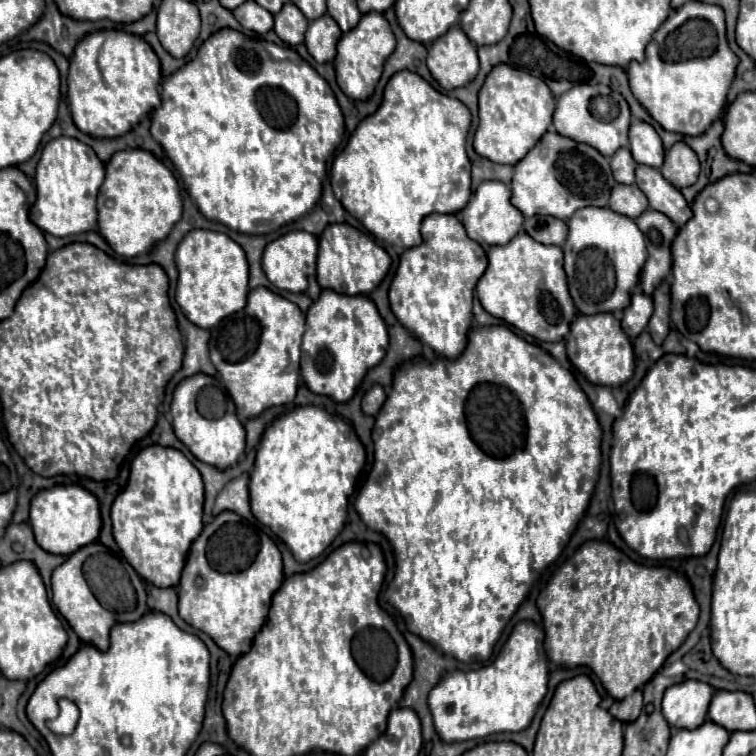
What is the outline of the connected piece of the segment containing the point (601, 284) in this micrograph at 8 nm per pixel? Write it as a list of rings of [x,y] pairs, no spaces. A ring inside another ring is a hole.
[[[581,208],[569,218],[567,226],[569,236],[561,248],[575,310],[579,314],[623,310],[637,290],[639,274],[647,260],[645,236],[631,218],[617,214],[611,208]]]

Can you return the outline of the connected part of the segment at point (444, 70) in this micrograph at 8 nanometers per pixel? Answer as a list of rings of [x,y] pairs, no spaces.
[[[453,26],[429,46],[427,68],[445,90],[467,86],[479,72],[477,48],[459,26]]]

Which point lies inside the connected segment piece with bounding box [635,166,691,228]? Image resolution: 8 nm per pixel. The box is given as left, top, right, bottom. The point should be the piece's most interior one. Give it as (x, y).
(663, 197)

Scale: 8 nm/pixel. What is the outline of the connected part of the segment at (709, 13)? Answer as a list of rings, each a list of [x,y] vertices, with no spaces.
[[[687,2],[683,8],[671,10],[669,18],[653,34],[645,60],[631,62],[627,76],[633,96],[663,130],[699,136],[719,118],[737,64],[739,58],[725,38],[723,10],[713,4]]]

